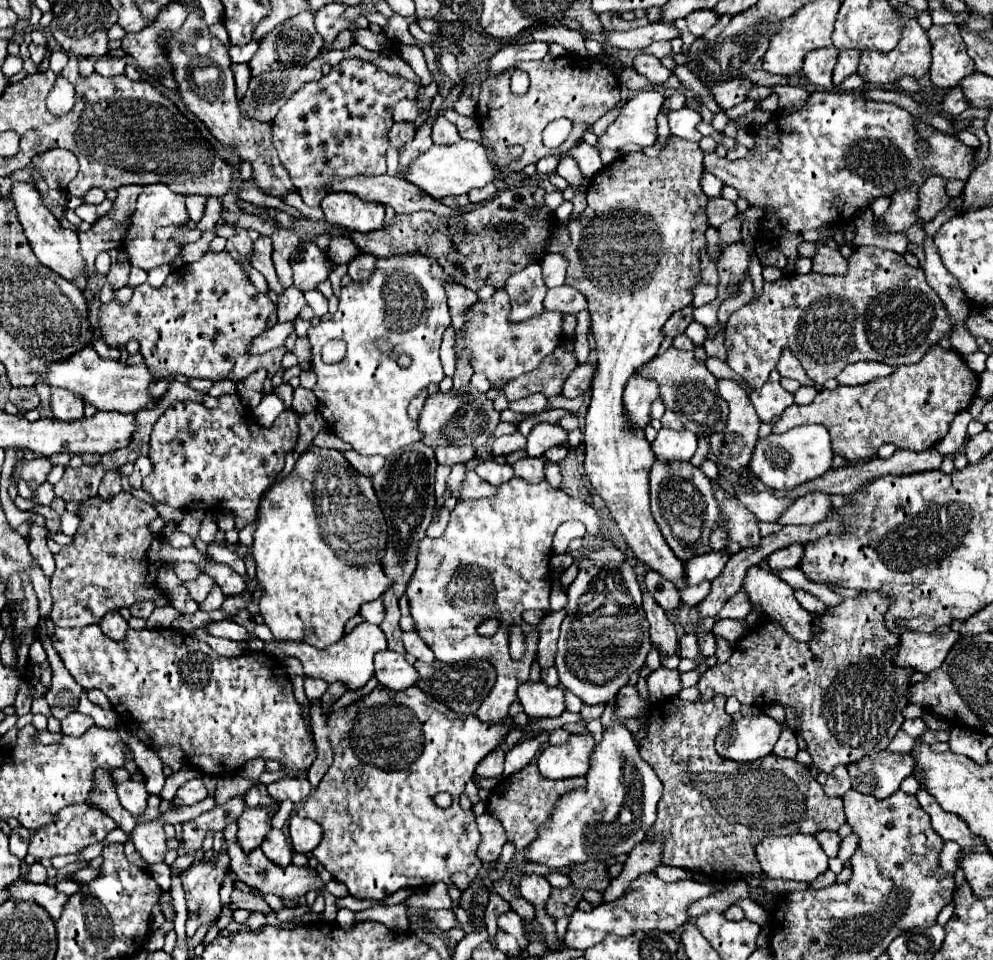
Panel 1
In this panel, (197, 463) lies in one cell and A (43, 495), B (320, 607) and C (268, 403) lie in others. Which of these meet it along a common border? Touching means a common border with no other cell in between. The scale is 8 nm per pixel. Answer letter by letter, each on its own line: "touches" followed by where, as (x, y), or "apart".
A: apart
B: touches (258, 510)
C: touches (264, 425)

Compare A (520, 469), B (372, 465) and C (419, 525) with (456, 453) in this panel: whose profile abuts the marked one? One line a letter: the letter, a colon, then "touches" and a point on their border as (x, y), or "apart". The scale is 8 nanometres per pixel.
A: apart
B: apart
C: touches (435, 457)

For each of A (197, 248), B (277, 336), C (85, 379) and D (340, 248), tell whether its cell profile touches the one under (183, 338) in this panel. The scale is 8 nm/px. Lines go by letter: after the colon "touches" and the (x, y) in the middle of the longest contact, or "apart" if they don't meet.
A: touches (198, 259)
B: touches (255, 338)
C: touches (151, 370)
D: apart

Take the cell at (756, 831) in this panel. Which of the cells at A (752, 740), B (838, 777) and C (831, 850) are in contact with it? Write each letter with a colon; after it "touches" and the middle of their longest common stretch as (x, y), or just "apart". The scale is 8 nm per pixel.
A: touches (732, 759)
B: touches (830, 795)
C: touches (826, 829)

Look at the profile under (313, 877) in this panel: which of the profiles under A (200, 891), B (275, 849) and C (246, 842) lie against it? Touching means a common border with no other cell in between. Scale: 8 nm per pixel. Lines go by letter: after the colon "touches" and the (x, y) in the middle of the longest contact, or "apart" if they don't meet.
A: touches (228, 856)
B: touches (271, 860)
C: touches (243, 849)

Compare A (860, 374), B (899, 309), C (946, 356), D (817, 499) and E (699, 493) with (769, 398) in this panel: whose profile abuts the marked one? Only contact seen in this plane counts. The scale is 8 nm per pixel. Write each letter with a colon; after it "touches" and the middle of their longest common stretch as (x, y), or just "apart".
A: apart
B: touches (759, 387)
C: touches (786, 409)
D: apart
E: apart

